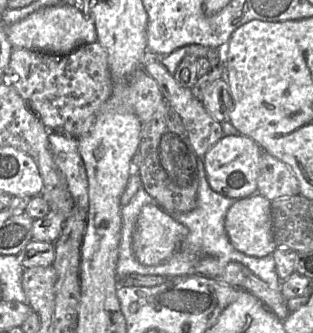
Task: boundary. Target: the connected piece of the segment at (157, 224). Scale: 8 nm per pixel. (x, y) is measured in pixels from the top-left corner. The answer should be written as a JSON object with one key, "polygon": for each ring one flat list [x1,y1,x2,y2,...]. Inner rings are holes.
{"polygon":[[156,203,140,211,133,231,132,248,137,260,146,266,168,260,180,248,189,230]]}

